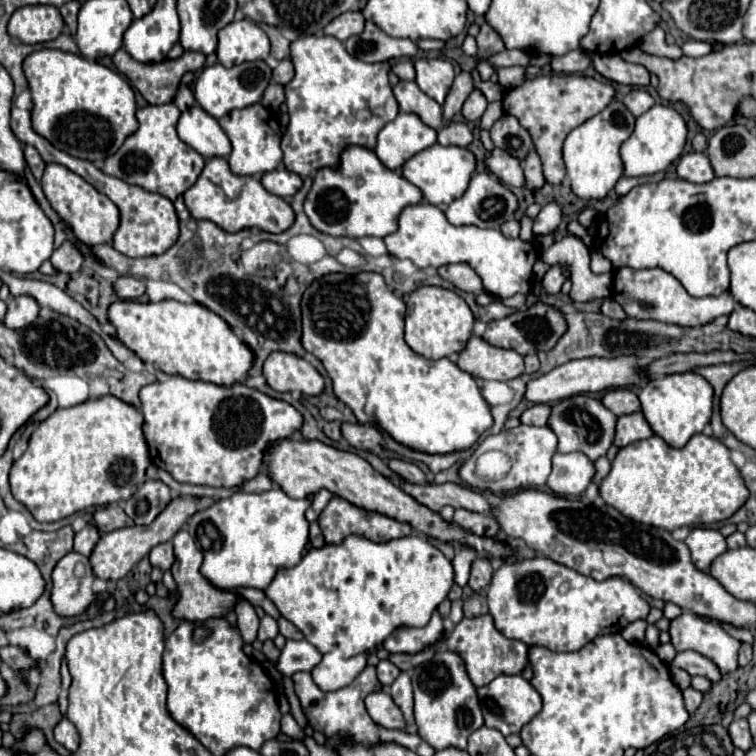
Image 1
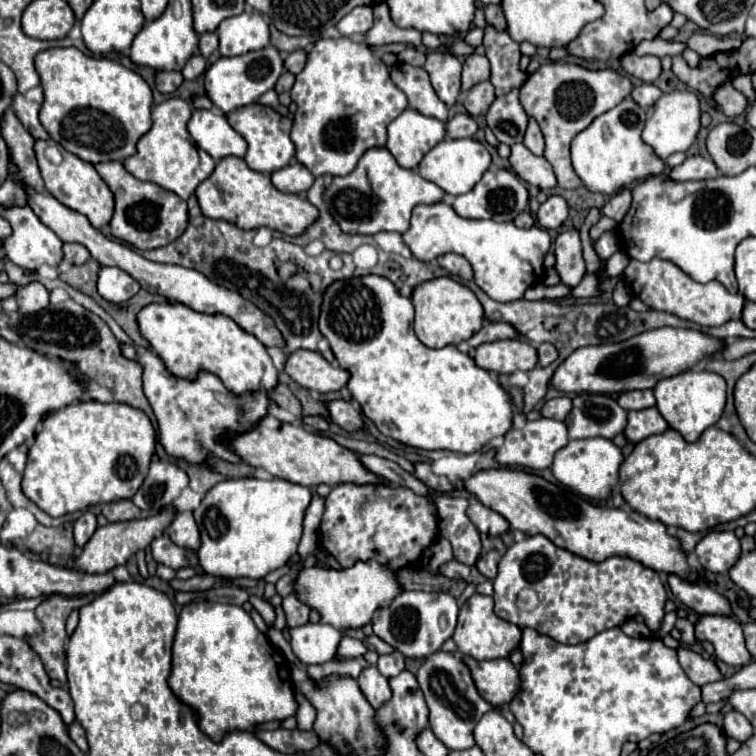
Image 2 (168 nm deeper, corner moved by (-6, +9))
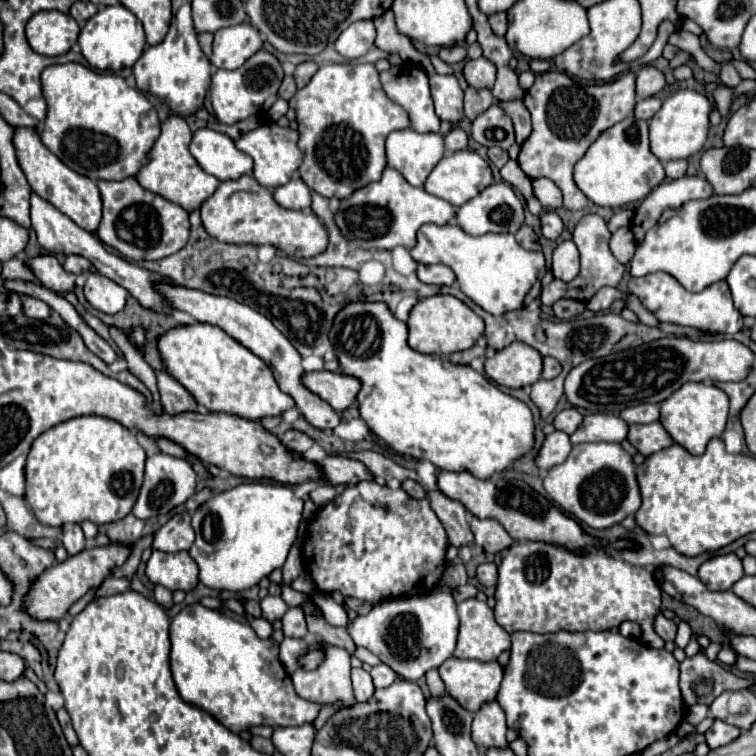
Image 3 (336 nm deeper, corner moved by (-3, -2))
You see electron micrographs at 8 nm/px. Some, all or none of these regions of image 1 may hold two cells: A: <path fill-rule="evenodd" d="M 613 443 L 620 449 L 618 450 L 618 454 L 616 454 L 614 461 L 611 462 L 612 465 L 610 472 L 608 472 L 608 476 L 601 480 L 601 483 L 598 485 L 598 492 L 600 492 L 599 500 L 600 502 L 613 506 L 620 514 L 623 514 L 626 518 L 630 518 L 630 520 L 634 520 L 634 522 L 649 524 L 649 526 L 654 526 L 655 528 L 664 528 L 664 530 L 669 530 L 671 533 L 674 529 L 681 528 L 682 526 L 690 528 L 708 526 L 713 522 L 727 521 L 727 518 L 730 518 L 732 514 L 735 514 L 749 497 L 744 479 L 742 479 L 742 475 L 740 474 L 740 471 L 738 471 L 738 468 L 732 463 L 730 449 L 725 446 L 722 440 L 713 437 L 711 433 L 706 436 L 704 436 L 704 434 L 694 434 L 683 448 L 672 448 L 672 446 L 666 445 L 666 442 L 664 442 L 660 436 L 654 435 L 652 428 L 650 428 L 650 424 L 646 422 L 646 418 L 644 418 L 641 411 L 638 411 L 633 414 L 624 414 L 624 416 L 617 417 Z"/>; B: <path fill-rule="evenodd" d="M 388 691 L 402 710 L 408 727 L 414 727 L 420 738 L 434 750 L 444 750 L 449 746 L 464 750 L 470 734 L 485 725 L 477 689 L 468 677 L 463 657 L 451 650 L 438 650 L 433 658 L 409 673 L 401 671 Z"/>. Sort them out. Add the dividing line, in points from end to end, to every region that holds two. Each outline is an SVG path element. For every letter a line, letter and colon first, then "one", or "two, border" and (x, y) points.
A: two, border (653, 435), (632, 441), (620, 449)
B: two, border (409, 673), (412, 686), (414, 726)

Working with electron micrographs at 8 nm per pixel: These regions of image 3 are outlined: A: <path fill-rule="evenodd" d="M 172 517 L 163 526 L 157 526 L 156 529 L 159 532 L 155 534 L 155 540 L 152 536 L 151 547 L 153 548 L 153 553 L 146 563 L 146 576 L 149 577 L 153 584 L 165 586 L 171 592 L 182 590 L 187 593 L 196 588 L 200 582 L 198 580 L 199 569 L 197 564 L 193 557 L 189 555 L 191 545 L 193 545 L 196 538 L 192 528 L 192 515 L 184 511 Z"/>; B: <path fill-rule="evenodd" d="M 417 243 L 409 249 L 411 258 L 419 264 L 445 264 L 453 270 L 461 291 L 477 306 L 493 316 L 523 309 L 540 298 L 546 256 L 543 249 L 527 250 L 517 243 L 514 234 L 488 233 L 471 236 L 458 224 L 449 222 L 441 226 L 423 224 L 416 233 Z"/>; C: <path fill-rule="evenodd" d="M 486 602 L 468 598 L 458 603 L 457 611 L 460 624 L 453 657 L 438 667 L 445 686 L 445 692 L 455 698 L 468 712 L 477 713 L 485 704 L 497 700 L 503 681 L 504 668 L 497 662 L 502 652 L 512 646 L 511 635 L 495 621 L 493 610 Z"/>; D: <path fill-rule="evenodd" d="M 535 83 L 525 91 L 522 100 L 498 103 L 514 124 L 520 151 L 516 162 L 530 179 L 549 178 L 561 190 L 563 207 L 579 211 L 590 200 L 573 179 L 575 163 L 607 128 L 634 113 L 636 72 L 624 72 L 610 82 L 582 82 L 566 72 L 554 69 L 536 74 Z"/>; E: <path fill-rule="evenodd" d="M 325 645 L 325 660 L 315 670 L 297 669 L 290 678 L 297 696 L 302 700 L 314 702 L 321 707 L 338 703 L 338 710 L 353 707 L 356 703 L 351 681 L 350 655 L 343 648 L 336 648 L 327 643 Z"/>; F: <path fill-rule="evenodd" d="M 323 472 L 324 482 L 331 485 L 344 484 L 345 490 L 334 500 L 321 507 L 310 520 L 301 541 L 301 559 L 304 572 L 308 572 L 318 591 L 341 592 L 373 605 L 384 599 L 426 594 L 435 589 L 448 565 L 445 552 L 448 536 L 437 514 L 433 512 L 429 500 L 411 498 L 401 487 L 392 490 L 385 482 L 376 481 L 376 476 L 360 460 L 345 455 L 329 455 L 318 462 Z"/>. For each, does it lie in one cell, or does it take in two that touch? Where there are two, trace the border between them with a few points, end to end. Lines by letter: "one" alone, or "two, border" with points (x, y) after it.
A: two, border (153, 549), (156, 548), (167, 552), (188, 551)
B: one
C: two, border (453, 657), (477, 659), (483, 662), (496, 661)
D: two, border (522, 100), (522, 104), (530, 117), (531, 130), (528, 138), (520, 145)
E: one
F: two, border (375, 480), (361, 480), (346, 487)

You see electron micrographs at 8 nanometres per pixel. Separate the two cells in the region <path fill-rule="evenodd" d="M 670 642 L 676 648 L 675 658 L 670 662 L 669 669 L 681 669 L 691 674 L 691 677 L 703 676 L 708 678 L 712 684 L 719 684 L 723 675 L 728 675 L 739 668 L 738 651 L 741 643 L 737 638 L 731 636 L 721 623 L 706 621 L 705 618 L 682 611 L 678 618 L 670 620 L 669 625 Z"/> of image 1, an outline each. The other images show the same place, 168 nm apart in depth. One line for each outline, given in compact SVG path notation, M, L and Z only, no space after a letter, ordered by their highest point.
M682 611L678 618L670 620L669 625L670 642L676 648L676 652L683 652L692 650L702 654L708 660L714 662L715 666L723 672L723 675L728 675L739 668L738 664L738 651L741 648L741 643L737 638L731 636L726 629L723 628L721 623L714 621L706 621L705 618L692 614L692 612Z
M692 650L678 652L670 662L669 669L685 670L688 674L691 674L691 677L695 675L703 676L708 678L712 684L719 684L723 678L723 672L718 666L715 666L714 662Z

